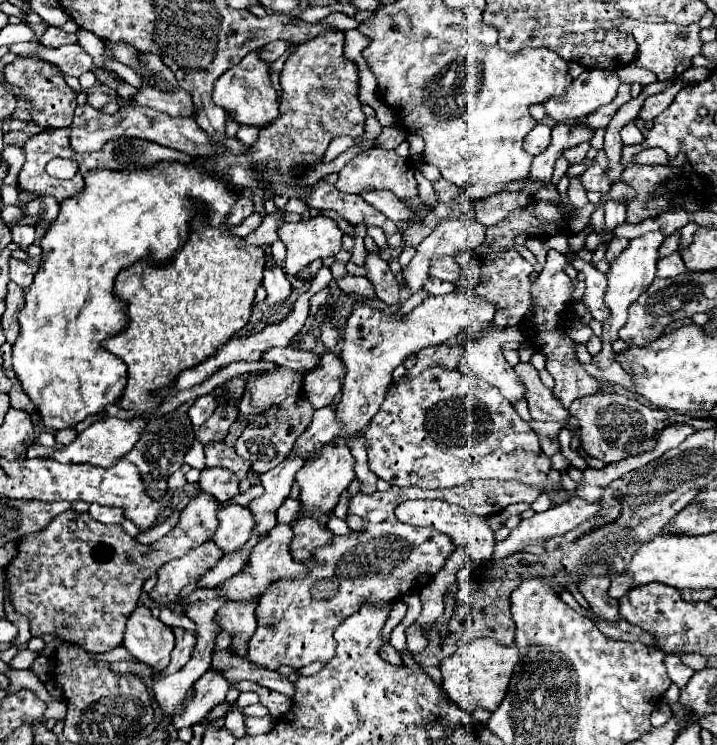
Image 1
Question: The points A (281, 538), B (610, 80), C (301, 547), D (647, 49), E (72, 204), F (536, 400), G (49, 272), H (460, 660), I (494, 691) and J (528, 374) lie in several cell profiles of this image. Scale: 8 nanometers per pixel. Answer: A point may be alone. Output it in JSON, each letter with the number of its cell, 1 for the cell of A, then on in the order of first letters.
{"A":1,"B":2,"C":3,"D":4,"E":5,"F":6,"G":5,"H":7,"I":7,"J":6}

